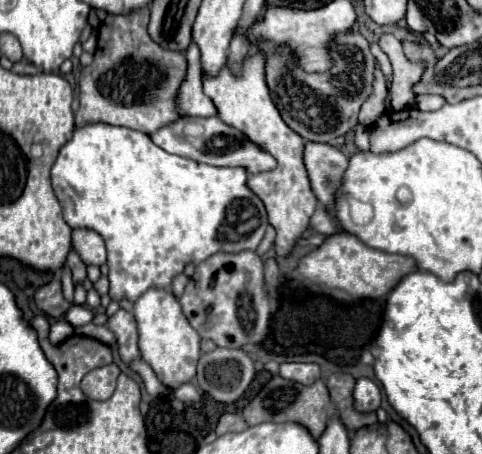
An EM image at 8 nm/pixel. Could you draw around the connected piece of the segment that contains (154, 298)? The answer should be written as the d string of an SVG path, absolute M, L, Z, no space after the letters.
M150 288L134 302L134 318L138 322L138 348L140 356L156 372L158 380L176 390L186 382L192 382L196 376L196 364L200 358L200 336L188 324L180 302L168 290Z

